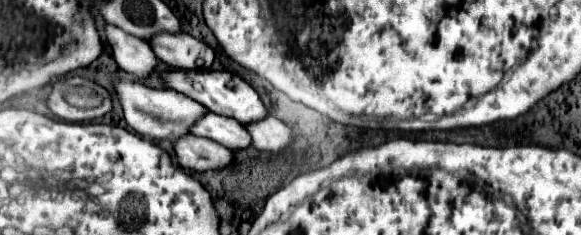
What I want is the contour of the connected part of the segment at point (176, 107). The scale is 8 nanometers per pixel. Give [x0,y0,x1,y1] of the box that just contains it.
[114,78,208,142]

